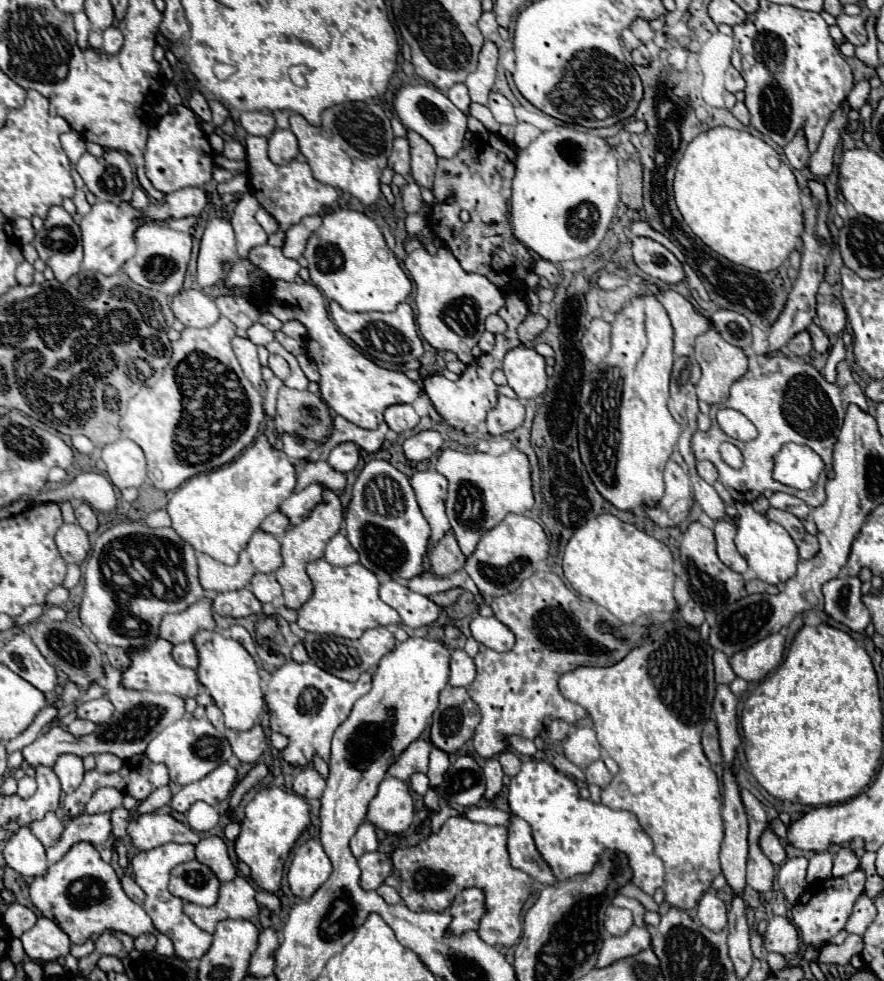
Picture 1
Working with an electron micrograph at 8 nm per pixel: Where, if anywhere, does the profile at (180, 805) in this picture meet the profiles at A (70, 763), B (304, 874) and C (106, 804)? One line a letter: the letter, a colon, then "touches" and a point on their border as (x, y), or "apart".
A: apart
B: apart
C: apart

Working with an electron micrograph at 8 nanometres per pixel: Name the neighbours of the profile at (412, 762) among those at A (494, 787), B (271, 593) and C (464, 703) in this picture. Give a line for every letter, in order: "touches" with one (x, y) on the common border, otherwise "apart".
A: apart
B: apart
C: touches (430, 741)

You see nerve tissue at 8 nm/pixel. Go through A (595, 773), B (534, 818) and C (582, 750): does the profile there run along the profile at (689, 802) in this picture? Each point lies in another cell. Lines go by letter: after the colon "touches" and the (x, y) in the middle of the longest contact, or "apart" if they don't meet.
A: touches (609, 784)
B: touches (645, 833)
C: touches (596, 737)

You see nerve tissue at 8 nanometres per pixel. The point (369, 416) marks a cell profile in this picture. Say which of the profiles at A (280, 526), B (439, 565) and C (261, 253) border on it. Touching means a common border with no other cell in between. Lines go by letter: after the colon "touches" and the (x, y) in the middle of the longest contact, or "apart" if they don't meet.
A: apart
B: apart
C: touches (267, 272)

